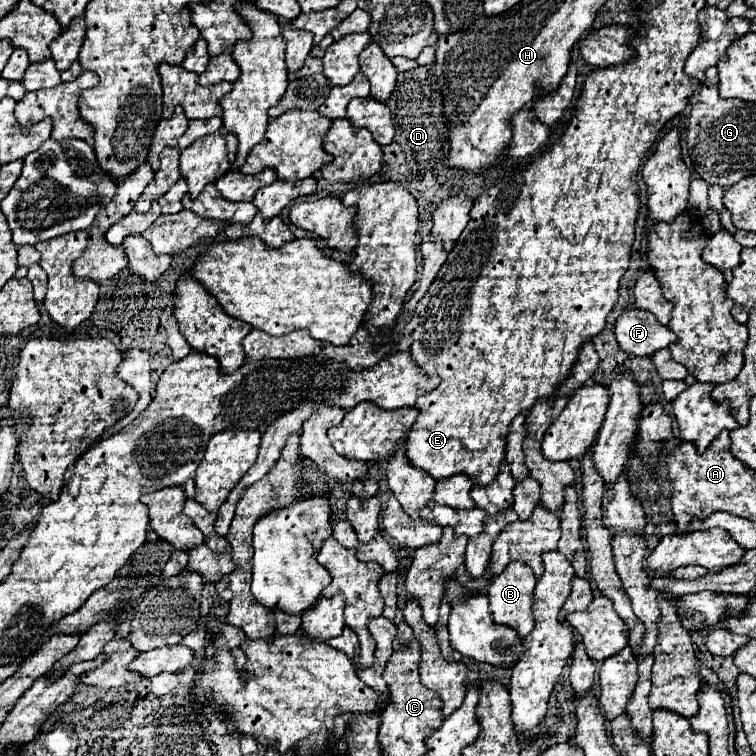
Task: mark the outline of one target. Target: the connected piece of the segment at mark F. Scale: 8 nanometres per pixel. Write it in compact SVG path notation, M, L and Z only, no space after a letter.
M626 309L620 315L614 333L624 353L642 357L648 357L676 341L676 335L666 325L658 323L654 315L642 309Z

